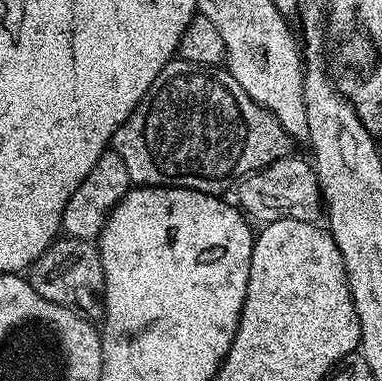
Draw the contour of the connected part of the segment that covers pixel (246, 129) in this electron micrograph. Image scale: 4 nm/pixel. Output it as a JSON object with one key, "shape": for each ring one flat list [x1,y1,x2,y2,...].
{"shape":[[177,56,164,65,162,72,158,72,138,108,134,108,122,128,114,132,110,146,118,156,122,156,129,183,137,186,181,186,220,196,225,193,223,190,231,191,248,174,269,166,274,160,289,157,291,150,288,149,294,146,294,142,282,124,278,124,266,108,248,96,246,88,242,88,226,68,202,66]]}

